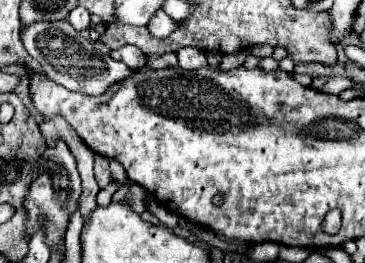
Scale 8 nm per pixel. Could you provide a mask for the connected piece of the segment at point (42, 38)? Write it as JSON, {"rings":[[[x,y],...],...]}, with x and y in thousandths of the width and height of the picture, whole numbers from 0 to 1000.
{"rings":[[[170,76],[159,91],[137,91],[137,84],[82,91],[60,129],[60,167],[77,190],[77,205],[115,243],[126,289],[142,312],[153,312],[197,350],[274,365],[307,319],[323,319],[329,304],[345,304],[362,281],[362,266],[340,236],[318,236],[301,221],[301,205],[268,198],[252,175],[252,160],[236,152],[214,114],[203,114],[181,76]]]}

